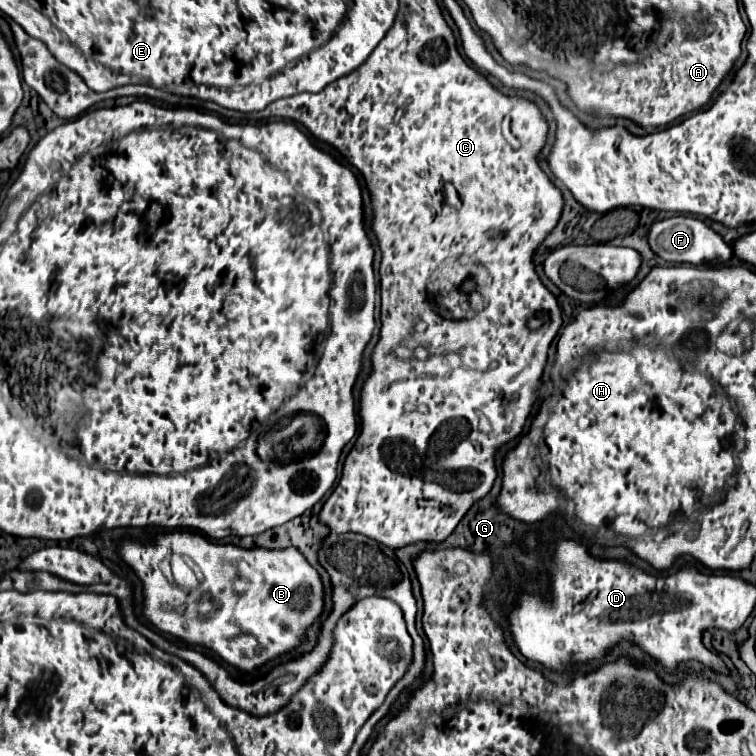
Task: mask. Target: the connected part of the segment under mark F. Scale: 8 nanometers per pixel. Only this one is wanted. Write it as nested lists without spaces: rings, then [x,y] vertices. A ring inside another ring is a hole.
[[[672,216],[668,220],[656,222],[650,228],[648,244],[660,258],[664,258],[666,262],[674,262],[674,264],[698,266],[698,264],[706,262],[706,264],[716,266],[716,264],[728,262],[734,256],[732,248],[722,240],[720,234],[716,234],[710,226],[706,226],[702,220],[692,218],[692,216]]]

